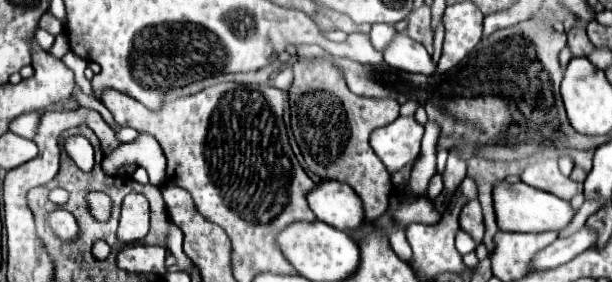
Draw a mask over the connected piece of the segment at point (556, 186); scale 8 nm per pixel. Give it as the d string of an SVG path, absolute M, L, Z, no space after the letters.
M550 157L550 159L544 159L544 161L528 165L522 171L520 179L524 183L532 185L532 187L538 187L542 191L554 193L554 195L558 195L558 197L562 197L566 201L570 201L578 191L582 191L582 183L576 183L570 177L560 173L556 157Z

